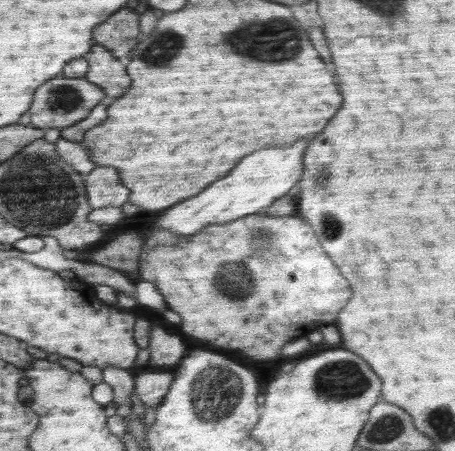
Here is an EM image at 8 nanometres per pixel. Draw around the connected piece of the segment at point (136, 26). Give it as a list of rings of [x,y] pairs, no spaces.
[[[135,8],[118,10],[106,24],[94,28],[94,42],[104,48],[112,48],[114,58],[123,58],[139,43],[140,21]]]

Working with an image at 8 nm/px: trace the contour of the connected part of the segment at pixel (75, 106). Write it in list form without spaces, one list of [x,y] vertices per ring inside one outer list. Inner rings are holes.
[[[52,78],[34,92],[34,102],[30,106],[31,122],[34,128],[58,128],[60,130],[84,120],[94,106],[102,103],[106,92],[82,78]]]

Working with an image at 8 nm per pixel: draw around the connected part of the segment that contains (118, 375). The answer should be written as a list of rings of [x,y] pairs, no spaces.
[[[102,368],[102,380],[104,383],[112,386],[114,392],[114,406],[116,406],[116,414],[124,418],[126,422],[126,416],[132,414],[132,390],[135,389],[134,375],[131,374],[128,369],[114,368]]]

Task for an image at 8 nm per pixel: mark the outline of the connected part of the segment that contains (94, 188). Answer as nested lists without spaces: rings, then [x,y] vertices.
[[[97,166],[84,176],[89,206],[92,209],[124,205],[130,190],[120,184],[116,168]]]

